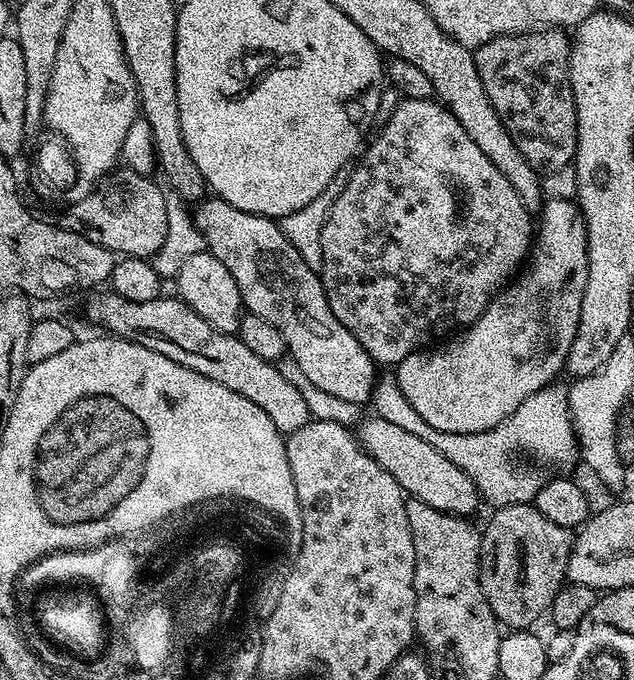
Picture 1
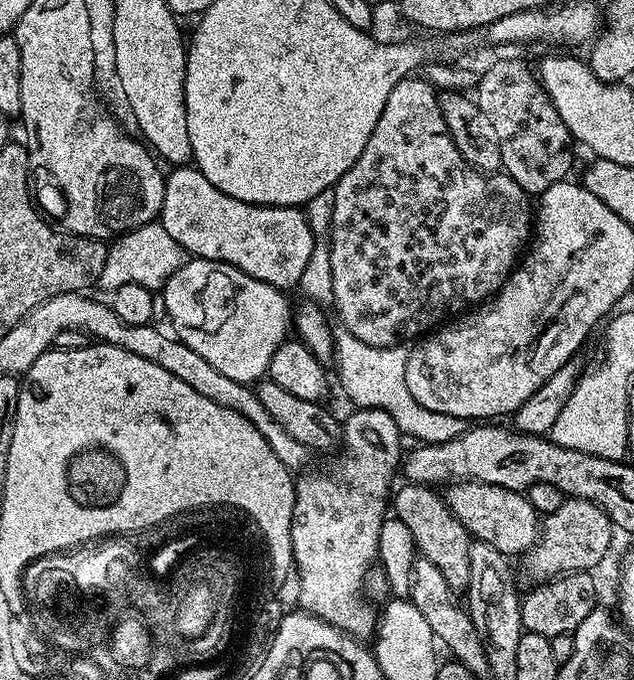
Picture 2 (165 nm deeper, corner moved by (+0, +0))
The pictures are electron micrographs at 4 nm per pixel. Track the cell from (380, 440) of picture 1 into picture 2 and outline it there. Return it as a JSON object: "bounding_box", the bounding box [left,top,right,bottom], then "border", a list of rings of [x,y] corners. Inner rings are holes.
{"bounding_box":[443,480,542,558],"border":[[[457,480],[447,491],[443,493],[444,501],[448,503],[448,508],[454,514],[454,518],[458,518],[462,526],[466,526],[473,540],[490,542],[494,550],[498,550],[503,556],[509,558],[516,558],[516,555],[519,557],[536,545],[542,520],[534,510],[534,506],[530,506],[525,493],[473,480]]]}

